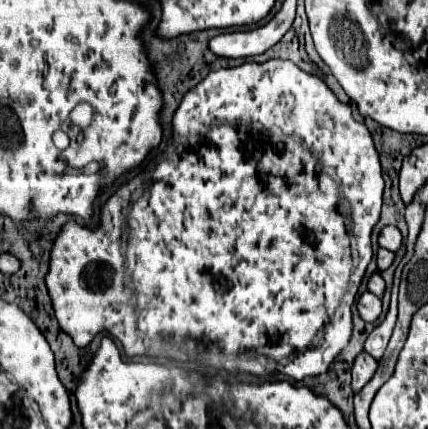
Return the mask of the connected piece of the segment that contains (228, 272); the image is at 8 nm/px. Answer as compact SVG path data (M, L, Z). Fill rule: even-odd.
M268 60L264 64L246 62L236 68L222 68L222 70L210 72L196 88L190 90L190 94L182 98L182 104L174 114L172 136L174 136L172 142L168 144L168 148L164 150L164 156L160 158L160 162L156 164L152 172L150 188L142 194L142 198L130 210L130 224L126 220L125 210L131 202L131 194L127 186L122 185L109 198L106 206L101 208L98 228L91 229L87 225L80 226L76 222L68 222L58 234L56 244L52 248L50 272L46 276L46 284L48 284L54 312L62 330L74 338L74 344L78 348L84 348L86 344L90 344L90 340L100 330L106 328L112 336L116 336L124 344L124 350L128 356L150 354L150 356L174 358L180 362L198 360L198 362L208 362L214 368L224 368L228 372L240 370L250 374L268 374L272 370L280 370L282 366L286 366L286 374L292 376L294 380L302 380L306 376L318 376L326 372L330 362L350 340L350 332L352 332L350 306L354 302L358 284L365 274L368 262L373 256L370 234L374 224L378 222L380 208L382 208L382 190L384 190L382 168L380 168L378 152L374 148L368 128L352 118L350 106L338 102L338 98L330 92L330 88L320 78L302 72L290 60ZM306 140L314 140L316 150L310 150ZM324 168L334 168L336 180L326 176ZM338 198L350 204L348 208L350 234L346 230L346 216L338 210ZM122 232L123 235L128 232L126 252L124 246L122 247ZM126 280L132 282L134 286L126 284ZM336 306L340 310L338 322L336 322ZM316 334L318 334L318 344L312 344Z

